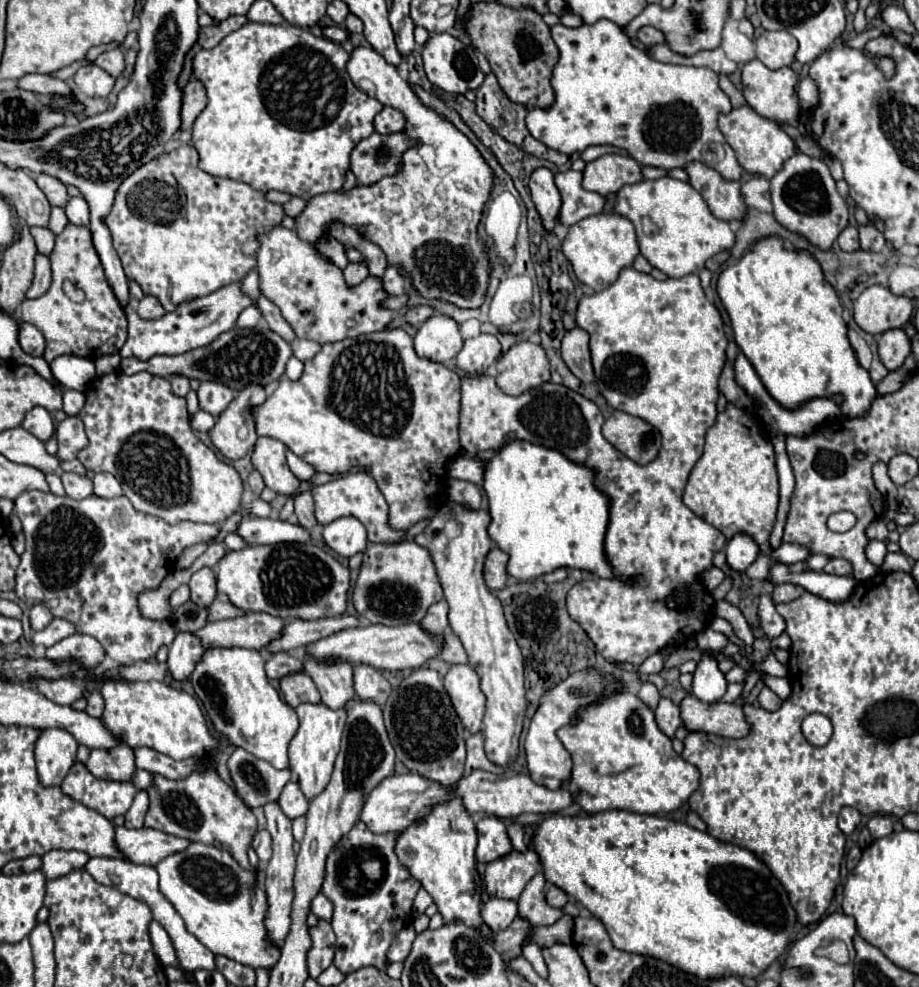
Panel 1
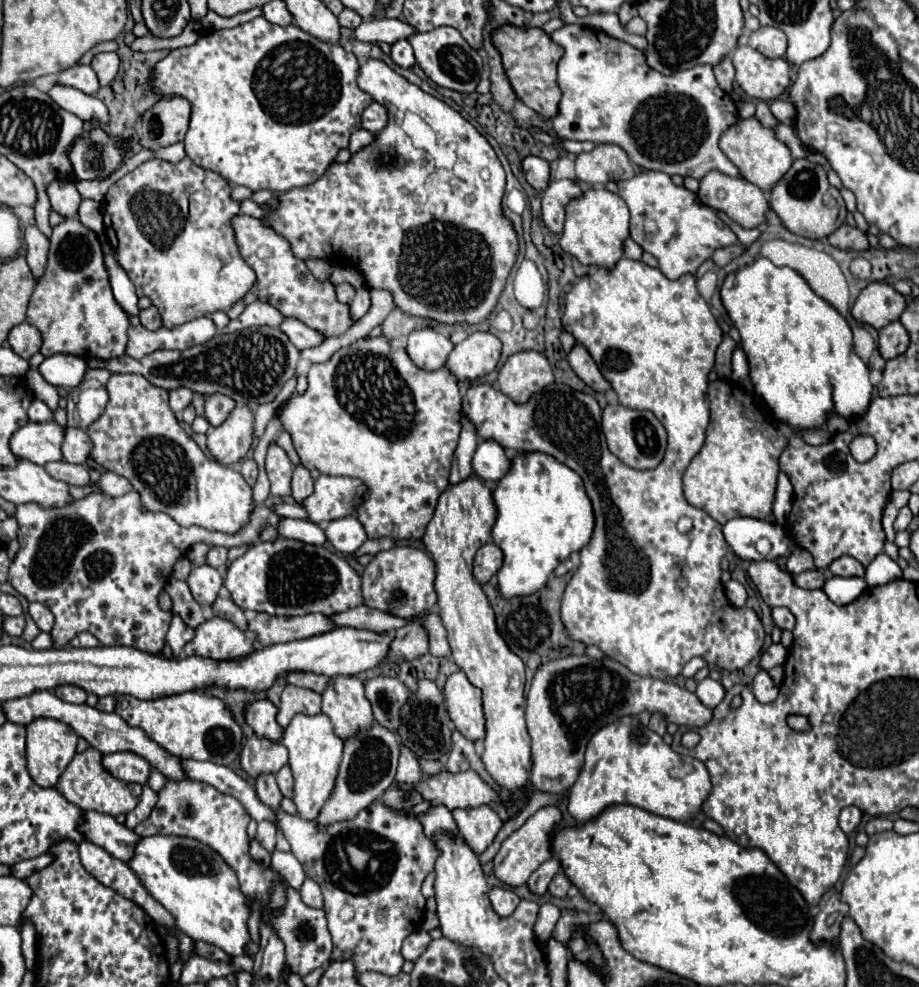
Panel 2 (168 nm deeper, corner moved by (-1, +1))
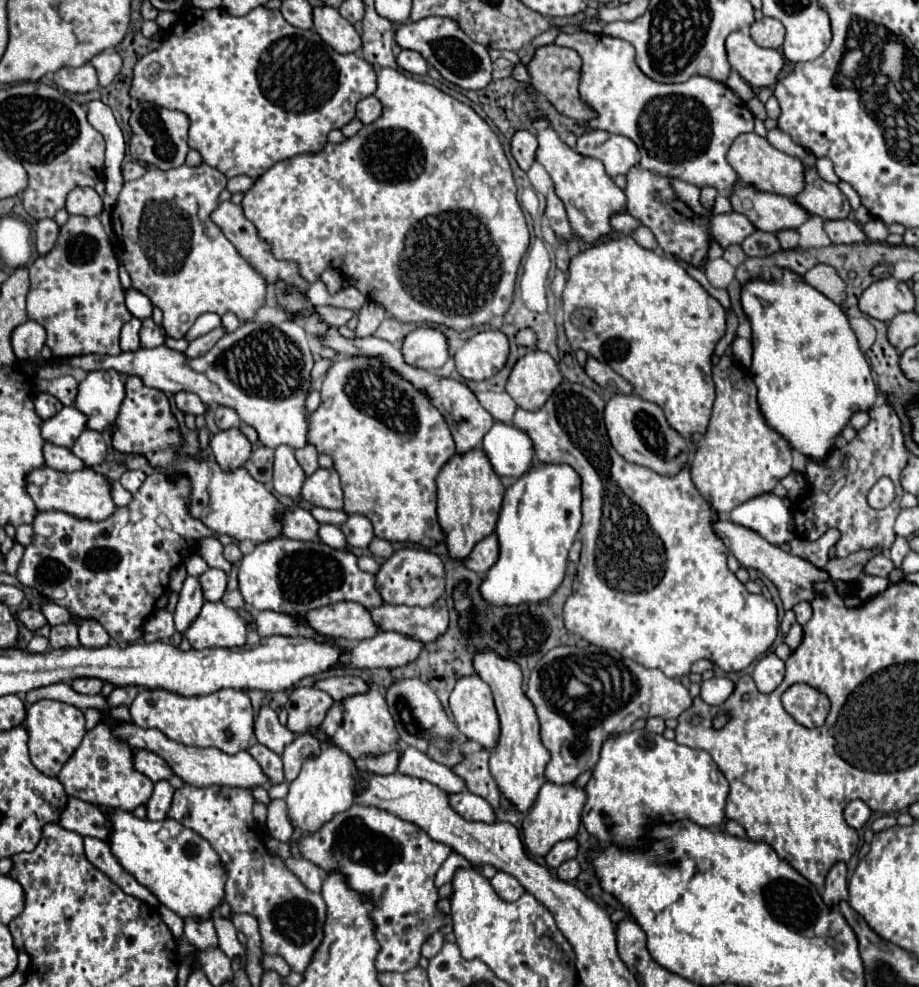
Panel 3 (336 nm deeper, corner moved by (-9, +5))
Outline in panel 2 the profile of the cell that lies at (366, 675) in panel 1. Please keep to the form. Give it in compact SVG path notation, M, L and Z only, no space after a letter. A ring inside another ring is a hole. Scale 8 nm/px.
M372 677L364 681L366 687L366 699L372 705L372 713L376 723L384 725L390 731L396 731L396 725L400 725L400 705L408 699L408 689L402 681L394 677Z

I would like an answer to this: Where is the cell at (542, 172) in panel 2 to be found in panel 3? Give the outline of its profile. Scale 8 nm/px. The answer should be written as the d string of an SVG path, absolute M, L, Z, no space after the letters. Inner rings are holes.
M516 131L512 135L512 157L520 165L520 169L528 171L536 157L536 137L530 131Z

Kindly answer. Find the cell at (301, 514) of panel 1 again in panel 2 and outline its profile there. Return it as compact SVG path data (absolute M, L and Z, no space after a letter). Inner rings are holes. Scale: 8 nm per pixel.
M298 465L294 469L294 477L292 477L292 497L298 505L304 505L304 501L312 495L314 491L314 481L308 473L308 469L304 469L302 465Z

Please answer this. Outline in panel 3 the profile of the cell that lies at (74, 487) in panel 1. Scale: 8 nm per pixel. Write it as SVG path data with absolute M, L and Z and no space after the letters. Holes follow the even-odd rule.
M44 443L44 459L46 459L46 465L56 469L56 471L80 471L80 469L84 469L84 463L68 447Z

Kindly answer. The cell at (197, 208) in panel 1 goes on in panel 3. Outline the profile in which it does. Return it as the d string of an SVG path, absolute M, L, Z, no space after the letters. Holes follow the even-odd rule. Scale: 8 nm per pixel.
M206 163L200 167L182 165L180 169L164 173L148 167L140 179L124 181L114 205L114 233L122 245L122 263L132 279L132 289L144 293L152 305L162 309L162 327L172 339L182 339L202 313L224 315L232 311L240 321L250 321L266 301L264 277L244 257L240 257L236 247L224 237L224 233L220 233L220 229L216 229L216 225L212 225L212 219L208 217L208 213L216 209L218 195L224 187L226 177Z

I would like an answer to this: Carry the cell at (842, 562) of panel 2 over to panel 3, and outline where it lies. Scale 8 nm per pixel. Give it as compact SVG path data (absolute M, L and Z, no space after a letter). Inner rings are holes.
M884 555L872 557L872 561L868 561L864 571L872 573L872 575L878 575L878 577L888 577L894 571L894 563L888 557L884 557Z

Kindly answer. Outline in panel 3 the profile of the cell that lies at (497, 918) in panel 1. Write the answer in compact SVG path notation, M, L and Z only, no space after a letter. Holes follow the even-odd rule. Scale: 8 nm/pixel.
M498 871L492 879L490 879L490 885L492 889L504 899L504 901L516 901L522 893L524 893L524 887L508 873L504 871Z

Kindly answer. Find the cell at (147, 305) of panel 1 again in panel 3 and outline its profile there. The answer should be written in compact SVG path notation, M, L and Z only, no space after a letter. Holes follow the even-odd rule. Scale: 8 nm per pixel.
M144 319L142 321L140 345L142 347L160 347L160 345L164 345L164 337L160 333L160 327L152 319Z

